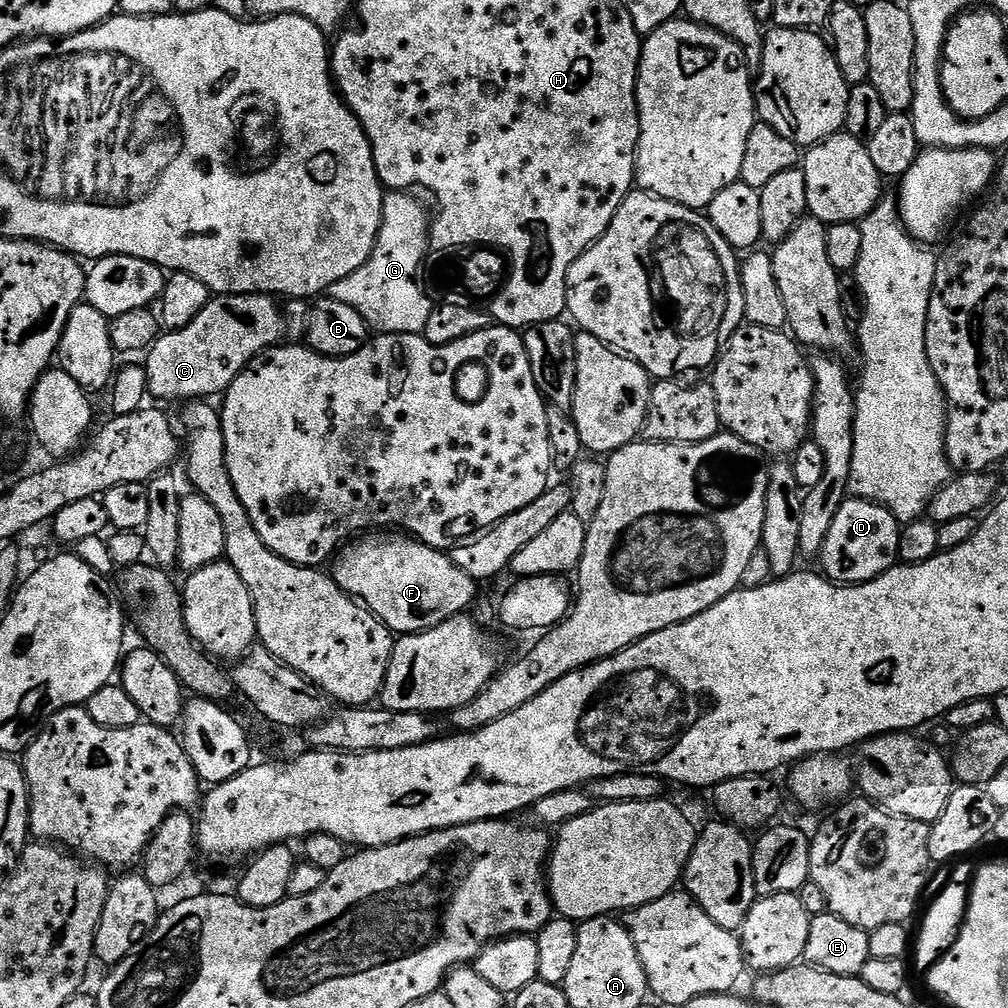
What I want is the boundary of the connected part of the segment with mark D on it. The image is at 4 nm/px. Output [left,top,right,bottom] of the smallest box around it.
[818,499,902,585]

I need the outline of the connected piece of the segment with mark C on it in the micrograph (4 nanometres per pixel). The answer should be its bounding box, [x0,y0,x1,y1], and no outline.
[148,292,284,402]

